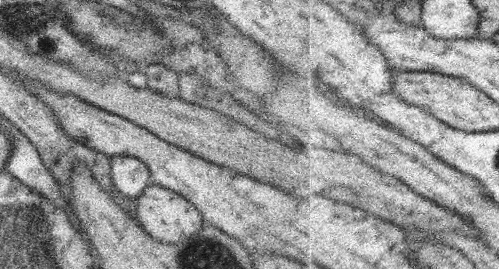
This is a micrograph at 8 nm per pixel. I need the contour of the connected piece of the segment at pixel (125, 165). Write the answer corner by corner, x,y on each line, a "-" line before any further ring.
127,155
110,157
110,179
123,197
136,200
141,191
150,183
147,165

